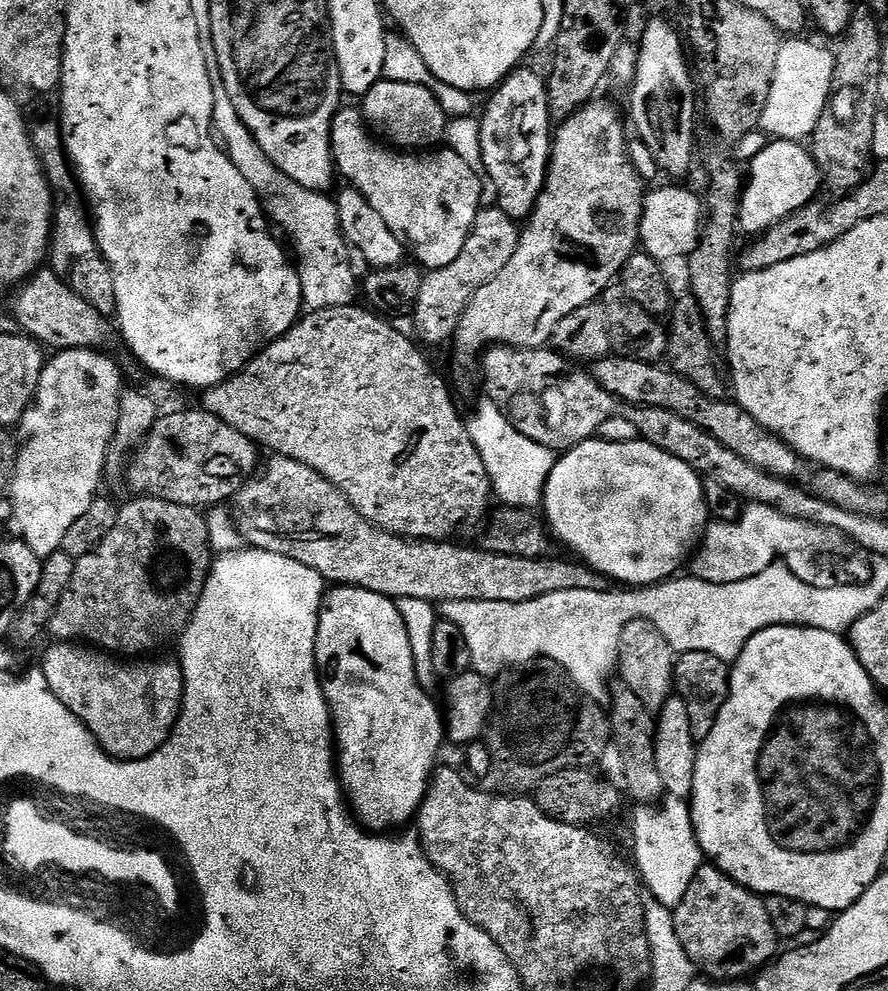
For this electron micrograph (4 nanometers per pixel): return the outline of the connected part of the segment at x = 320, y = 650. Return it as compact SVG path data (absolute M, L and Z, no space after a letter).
M336 586L325 591L324 603L320 605L320 621L318 622L318 634L316 635L316 669L320 672L320 685L324 691L324 697L328 703L328 710L332 713L332 727L334 729L334 744L338 749L338 779L346 793L346 799L357 821L367 831L377 834L396 830L399 824L404 824L413 819L419 813L420 804L424 801L424 795L428 789L428 782L432 779L434 769L437 767L436 755L440 747L446 744L446 729L441 709L431 700L429 689L420 685L420 679L416 673L414 654L416 649L410 642L411 631L409 622L401 605L391 596L374 594L365 588L350 588Z

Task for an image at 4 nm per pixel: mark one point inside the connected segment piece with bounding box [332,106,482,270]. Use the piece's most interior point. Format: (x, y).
(430, 200)

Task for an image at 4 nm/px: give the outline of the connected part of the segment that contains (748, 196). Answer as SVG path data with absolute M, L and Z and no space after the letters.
M773 139L750 161L752 173L747 173L746 183L740 197L739 227L756 238L782 222L790 214L804 208L817 199L816 191L821 191L822 177L811 151L803 143L794 140Z

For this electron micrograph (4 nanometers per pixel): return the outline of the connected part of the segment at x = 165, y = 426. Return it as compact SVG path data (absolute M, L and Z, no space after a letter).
M203 410L172 412L169 416L157 418L135 449L133 460L128 464L128 484L136 494L157 496L166 502L208 510L235 497L244 487L246 478L257 471L259 454L253 440L214 414Z

